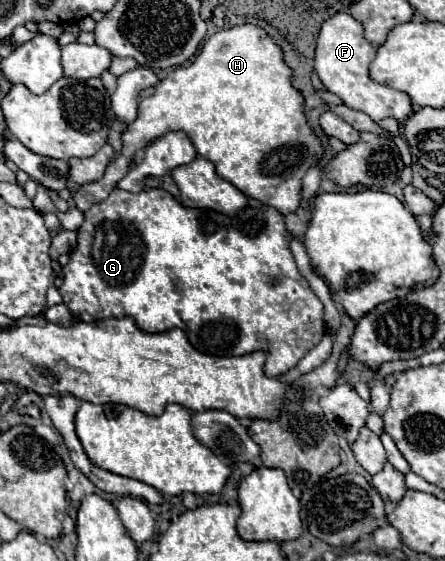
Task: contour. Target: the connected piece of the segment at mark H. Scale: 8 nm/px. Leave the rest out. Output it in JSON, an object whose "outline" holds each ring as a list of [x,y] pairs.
{"outline":[[[252,23],[222,29],[214,33],[194,57],[192,63],[184,67],[176,67],[168,77],[158,81],[154,95],[146,97],[138,105],[136,121],[128,123],[122,133],[122,151],[120,155],[106,167],[106,173],[100,181],[84,183],[74,195],[74,205],[80,211],[88,211],[92,205],[104,201],[116,183],[130,171],[130,165],[136,157],[136,151],[146,149],[152,141],[160,139],[172,131],[184,131],[196,153],[214,163],[216,173],[238,187],[244,195],[258,199],[260,203],[278,209],[282,215],[296,211],[300,205],[300,189],[302,189],[302,175],[310,165],[314,165],[324,149],[318,137],[306,123],[304,113],[304,99],[290,83],[290,69],[282,61],[280,47],[258,27]]]}

